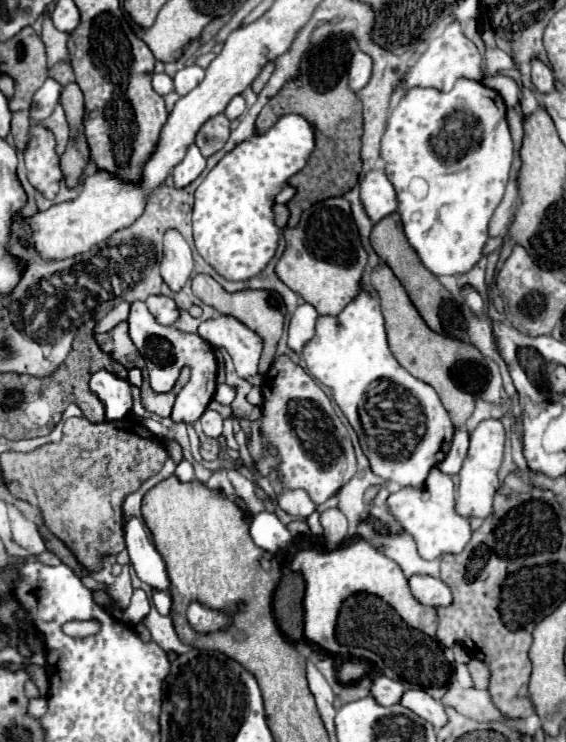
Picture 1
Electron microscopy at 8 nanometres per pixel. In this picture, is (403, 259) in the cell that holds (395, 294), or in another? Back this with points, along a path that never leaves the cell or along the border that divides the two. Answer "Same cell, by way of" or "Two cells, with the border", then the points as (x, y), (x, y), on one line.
Two cells, with the border (380, 261), (387, 264), (393, 271), (393, 274), (397, 276), (399, 282), (405, 287), (411, 302), (419, 311), (421, 318), (435, 332)

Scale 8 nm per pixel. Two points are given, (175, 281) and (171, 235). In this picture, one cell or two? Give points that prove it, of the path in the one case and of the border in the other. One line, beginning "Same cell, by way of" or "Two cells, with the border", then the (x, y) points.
Same cell, by way of (182, 269)

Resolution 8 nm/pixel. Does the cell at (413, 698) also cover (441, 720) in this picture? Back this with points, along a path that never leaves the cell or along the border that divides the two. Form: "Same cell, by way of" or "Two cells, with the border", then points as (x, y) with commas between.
Same cell, by way of (437, 711)

